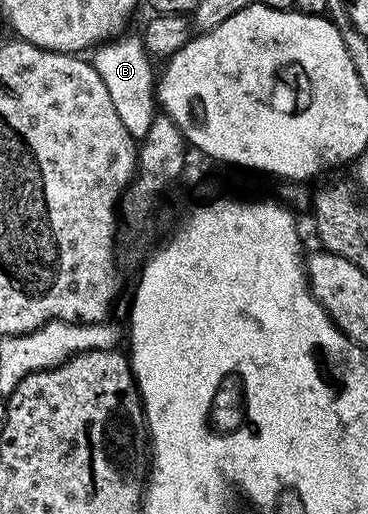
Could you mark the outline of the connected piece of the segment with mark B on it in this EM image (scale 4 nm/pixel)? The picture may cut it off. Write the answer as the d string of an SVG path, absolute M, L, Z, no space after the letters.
M136 34L119 35L110 41L96 46L91 55L95 71L106 84L110 92L111 103L119 114L119 119L133 139L140 141L147 135L147 130L157 116L156 74L153 73L152 58L148 55L142 38Z

